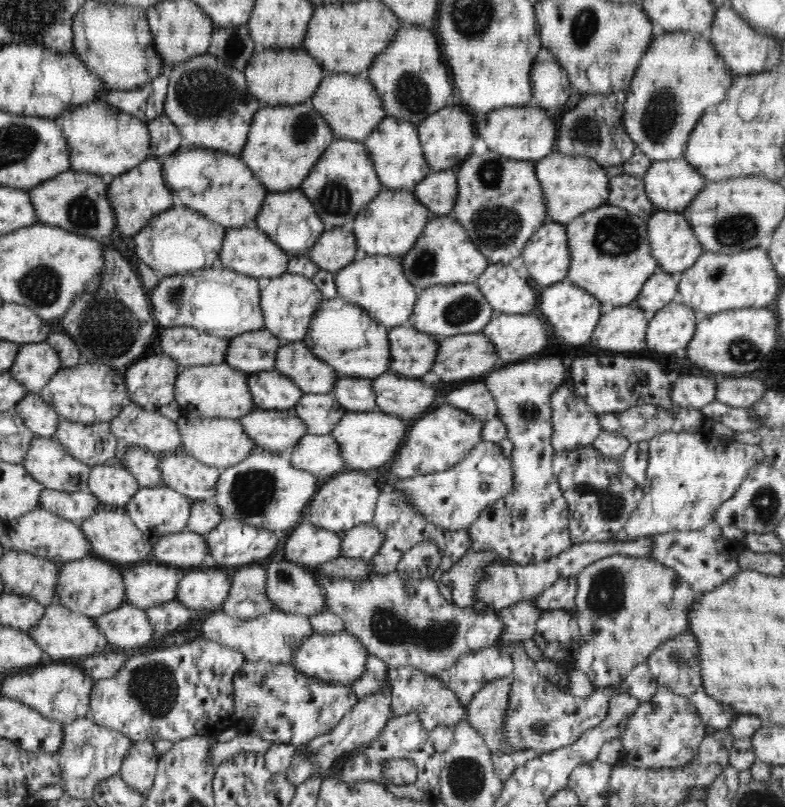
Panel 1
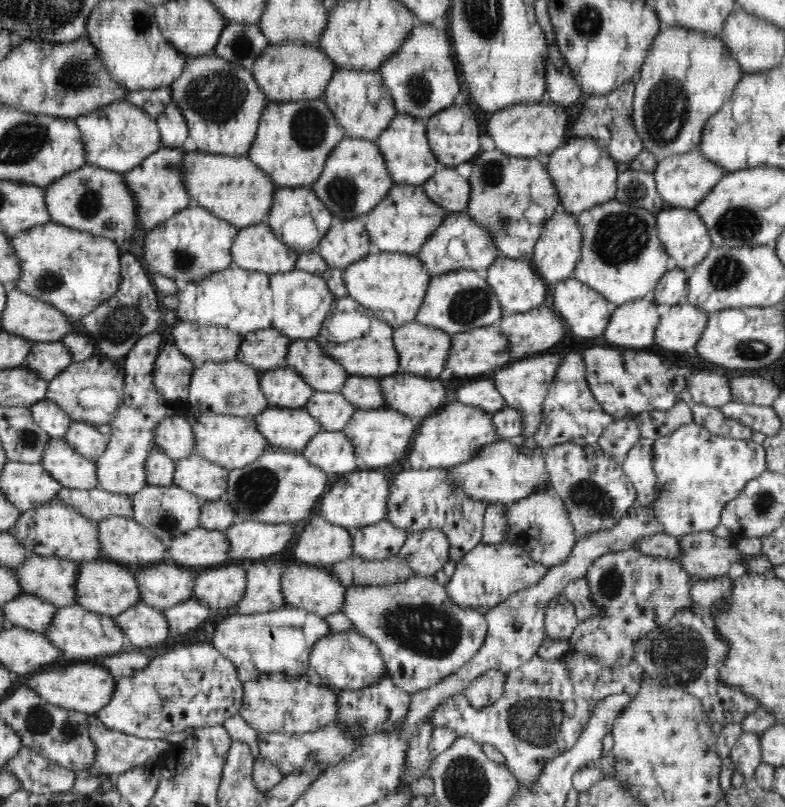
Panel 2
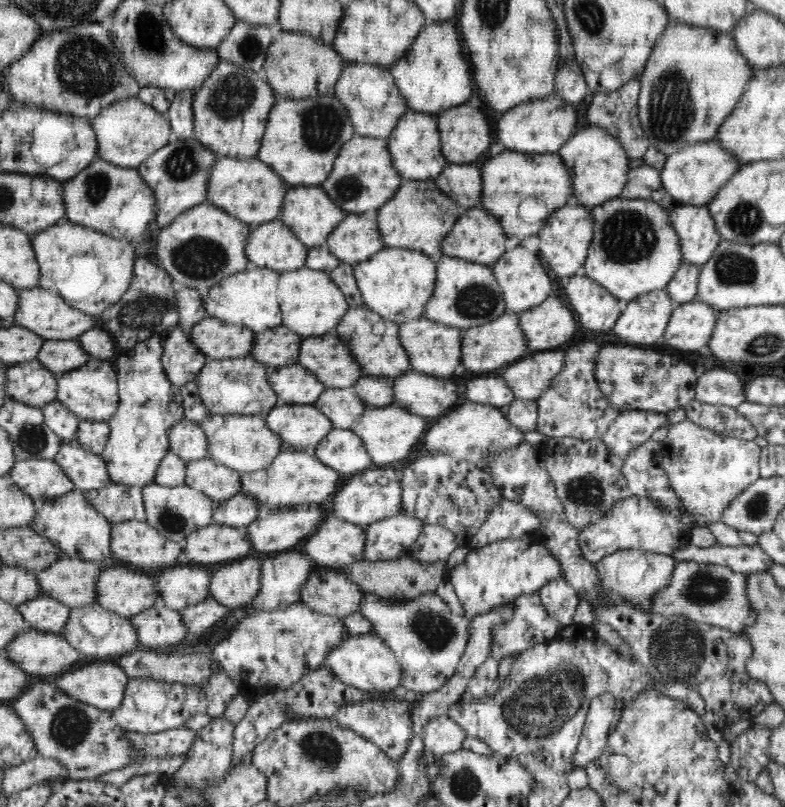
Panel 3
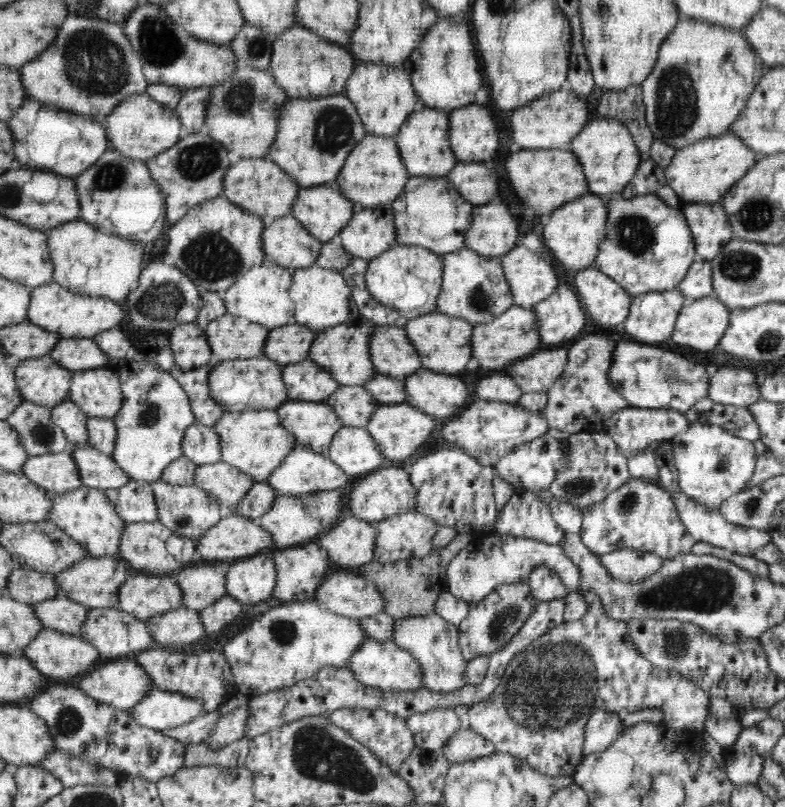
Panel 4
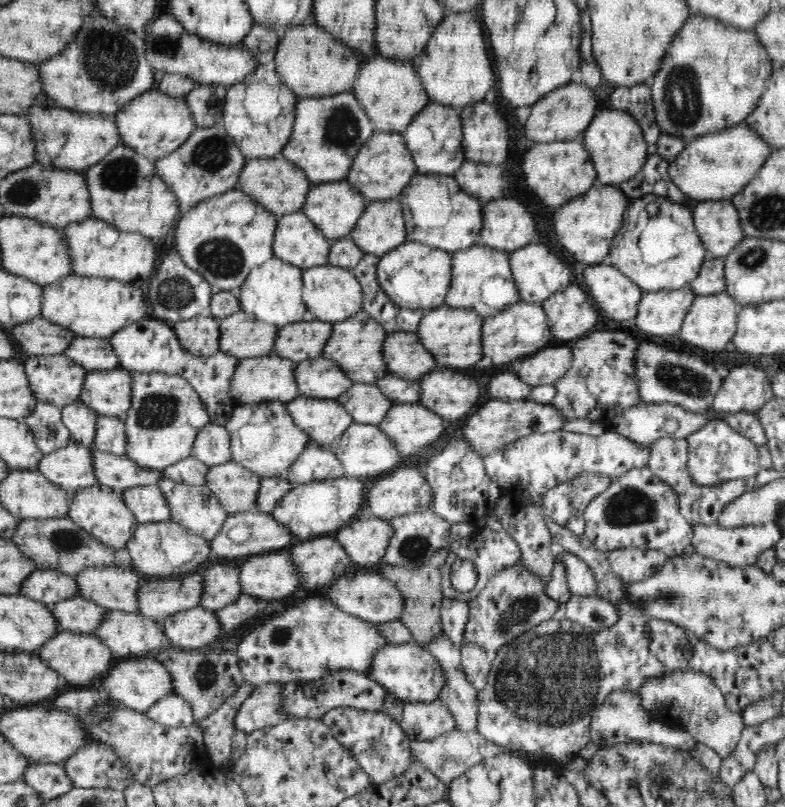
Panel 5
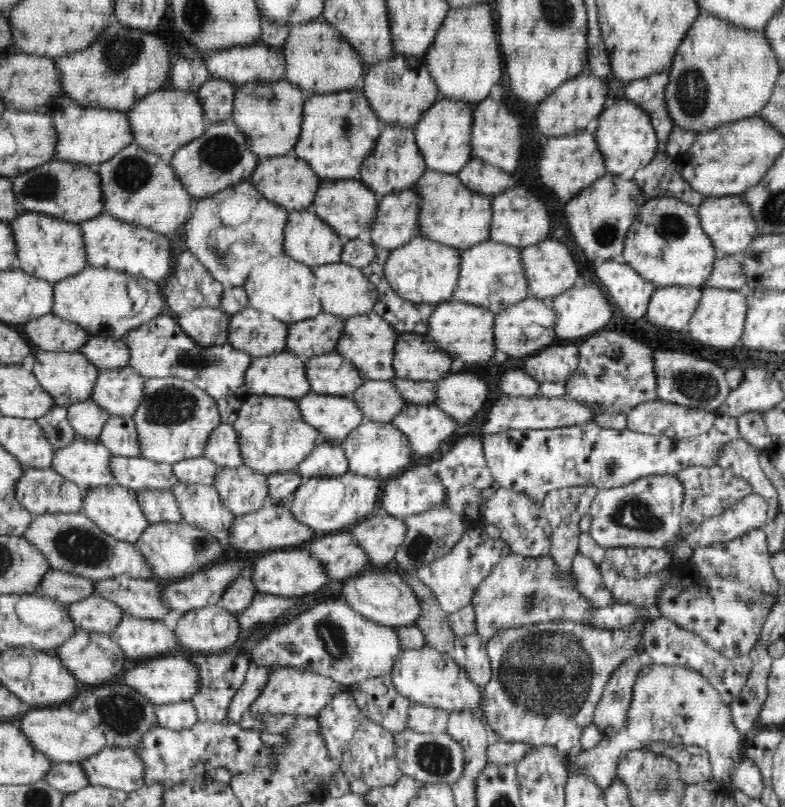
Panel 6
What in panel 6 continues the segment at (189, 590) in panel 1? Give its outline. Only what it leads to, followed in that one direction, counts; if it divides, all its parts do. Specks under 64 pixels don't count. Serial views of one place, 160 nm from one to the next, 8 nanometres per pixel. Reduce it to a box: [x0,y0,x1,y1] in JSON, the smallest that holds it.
[251,548,331,597]

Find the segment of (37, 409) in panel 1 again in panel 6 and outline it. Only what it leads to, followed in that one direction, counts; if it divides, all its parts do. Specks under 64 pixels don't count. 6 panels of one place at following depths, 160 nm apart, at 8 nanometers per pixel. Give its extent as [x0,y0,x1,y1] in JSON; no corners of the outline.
[67,398,110,440]

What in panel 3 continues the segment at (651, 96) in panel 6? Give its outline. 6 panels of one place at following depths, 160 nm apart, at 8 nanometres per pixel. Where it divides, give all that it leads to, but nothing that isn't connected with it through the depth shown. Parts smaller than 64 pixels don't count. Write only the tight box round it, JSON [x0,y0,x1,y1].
[586,80,651,159]

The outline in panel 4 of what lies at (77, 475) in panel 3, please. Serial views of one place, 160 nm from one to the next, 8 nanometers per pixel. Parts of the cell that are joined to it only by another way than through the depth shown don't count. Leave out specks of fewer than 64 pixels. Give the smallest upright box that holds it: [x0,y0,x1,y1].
[72,446,131,491]

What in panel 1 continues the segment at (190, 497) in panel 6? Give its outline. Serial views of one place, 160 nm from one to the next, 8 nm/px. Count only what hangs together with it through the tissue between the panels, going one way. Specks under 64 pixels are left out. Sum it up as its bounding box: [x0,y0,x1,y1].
[123,484,193,540]

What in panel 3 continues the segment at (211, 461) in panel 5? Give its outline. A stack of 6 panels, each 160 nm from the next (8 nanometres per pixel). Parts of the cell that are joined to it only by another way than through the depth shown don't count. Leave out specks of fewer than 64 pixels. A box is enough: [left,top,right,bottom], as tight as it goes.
[168,419,208,464]

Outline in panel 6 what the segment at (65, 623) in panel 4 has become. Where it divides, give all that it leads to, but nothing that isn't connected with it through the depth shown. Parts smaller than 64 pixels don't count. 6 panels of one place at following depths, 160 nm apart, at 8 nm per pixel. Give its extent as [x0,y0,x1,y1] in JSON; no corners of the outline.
[67,594,124,634]

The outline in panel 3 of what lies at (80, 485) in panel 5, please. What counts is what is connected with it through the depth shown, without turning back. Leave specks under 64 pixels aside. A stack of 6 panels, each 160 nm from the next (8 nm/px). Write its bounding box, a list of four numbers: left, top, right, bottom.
[8,459,75,505]

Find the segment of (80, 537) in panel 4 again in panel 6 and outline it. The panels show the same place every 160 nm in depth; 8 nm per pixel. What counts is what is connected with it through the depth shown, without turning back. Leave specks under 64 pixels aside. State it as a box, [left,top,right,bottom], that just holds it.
[82,483,151,544]

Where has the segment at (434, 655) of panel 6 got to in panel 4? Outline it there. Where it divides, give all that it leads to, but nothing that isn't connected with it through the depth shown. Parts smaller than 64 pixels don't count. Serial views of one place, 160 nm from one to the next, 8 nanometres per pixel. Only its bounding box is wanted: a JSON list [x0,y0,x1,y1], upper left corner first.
[347,638,423,691]

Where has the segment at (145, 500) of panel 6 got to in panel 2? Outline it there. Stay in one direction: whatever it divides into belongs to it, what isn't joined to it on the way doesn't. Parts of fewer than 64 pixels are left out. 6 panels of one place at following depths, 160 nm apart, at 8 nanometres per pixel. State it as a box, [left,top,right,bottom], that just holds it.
[56,487,133,522]

